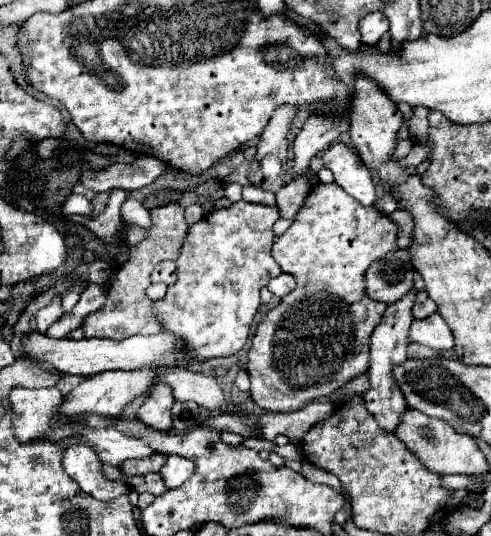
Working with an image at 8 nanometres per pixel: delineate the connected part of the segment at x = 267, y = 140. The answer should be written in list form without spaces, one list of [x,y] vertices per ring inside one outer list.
[[[280,106],[272,120],[268,122],[264,134],[260,136],[260,144],[258,144],[258,154],[256,154],[256,162],[260,162],[266,154],[276,154],[282,162],[286,160],[286,148],[288,148],[288,128],[292,124],[292,118],[296,116],[296,110],[292,106]]]

